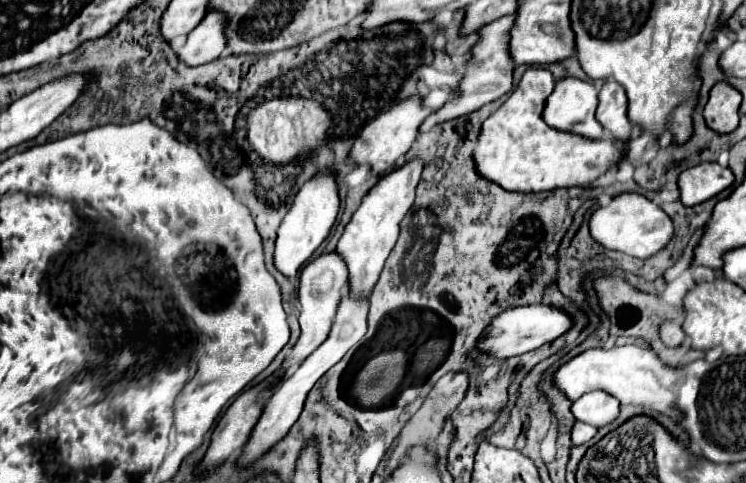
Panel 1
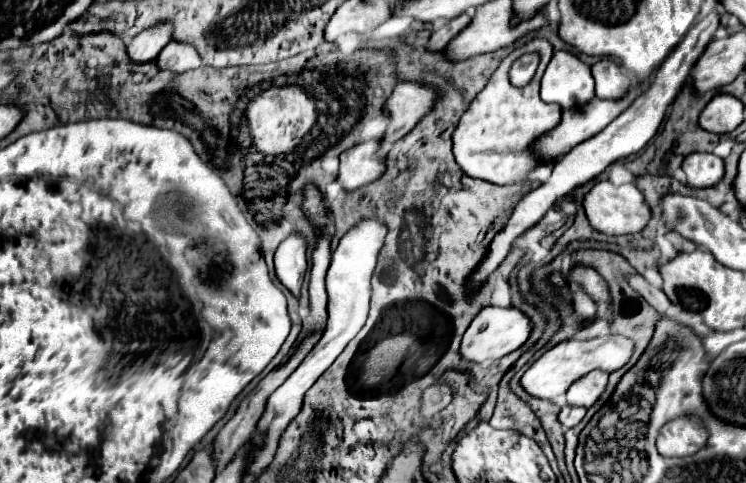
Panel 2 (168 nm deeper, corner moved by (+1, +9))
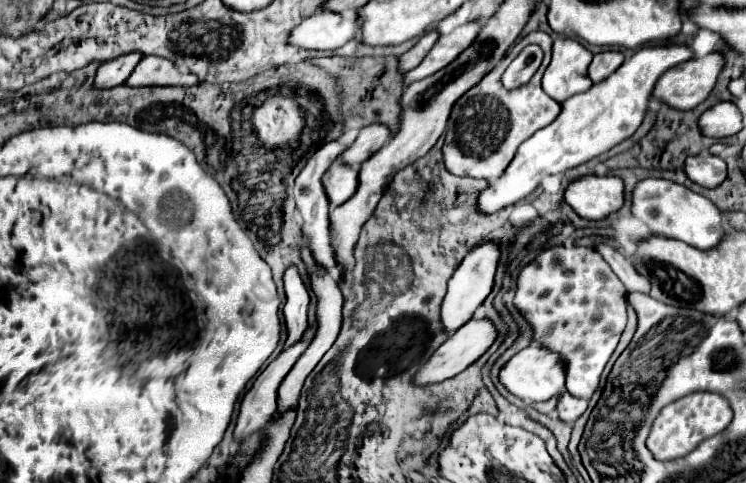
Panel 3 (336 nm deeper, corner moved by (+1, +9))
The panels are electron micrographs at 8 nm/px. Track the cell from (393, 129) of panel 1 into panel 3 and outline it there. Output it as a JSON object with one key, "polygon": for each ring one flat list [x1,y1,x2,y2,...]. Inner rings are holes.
{"polygon":[[337,161,323,175,323,187,333,207,339,207,349,197,353,197,357,185,359,185,359,169,343,163,337,165]]}

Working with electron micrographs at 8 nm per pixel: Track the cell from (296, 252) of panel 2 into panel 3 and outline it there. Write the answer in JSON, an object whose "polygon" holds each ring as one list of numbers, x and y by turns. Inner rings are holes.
{"polygon":[[295,265,287,267,283,273,283,285,285,285,285,295,287,295,287,303,283,309,285,315,285,325,289,331,287,343,285,347,293,345,295,341,301,339,301,335,307,329,307,309,309,309,309,291,297,271]]}

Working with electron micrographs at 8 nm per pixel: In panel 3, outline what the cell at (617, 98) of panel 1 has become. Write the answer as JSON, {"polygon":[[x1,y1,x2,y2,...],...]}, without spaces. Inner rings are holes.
{"polygon":[[603,51,597,53,589,65,589,77,593,83,605,81,613,71,617,71,623,63,623,53,619,51]]}

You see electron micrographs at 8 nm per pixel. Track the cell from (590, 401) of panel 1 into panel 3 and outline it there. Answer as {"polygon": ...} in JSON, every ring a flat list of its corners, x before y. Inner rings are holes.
{"polygon":[[553,247,543,251,533,263,529,263,517,281,515,305,525,315,535,331,535,343,543,343,549,349,561,353,569,361,567,369,567,391,579,399,591,399,597,391,601,373,613,355,619,337,627,325,627,301,625,301,625,287,619,277,611,271,605,259,591,247]]}

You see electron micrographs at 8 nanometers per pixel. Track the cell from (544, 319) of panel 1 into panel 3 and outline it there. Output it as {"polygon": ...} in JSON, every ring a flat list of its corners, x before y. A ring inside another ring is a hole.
{"polygon":[[487,317,467,321,467,325,463,325,461,329,457,329,457,331,449,337,449,341,445,341,445,345,441,345,441,349,437,349,437,351,433,353,433,357,429,357,429,359,421,365,421,369,419,369,417,377,415,377,415,381,417,381,419,385,427,385,427,383,439,383,439,381,445,381,445,379,449,379,449,377,455,377,457,373,461,373,461,371,465,371,469,365,473,365,483,353,487,353,487,349,497,341,497,337,499,337,497,327,495,327,493,321,489,321]]}

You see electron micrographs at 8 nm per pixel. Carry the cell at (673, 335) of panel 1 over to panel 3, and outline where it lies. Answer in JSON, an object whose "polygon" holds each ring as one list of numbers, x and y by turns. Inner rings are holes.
{"polygon":[[599,245,597,251,611,265,613,273,621,279,621,283,629,293,649,293,649,279,645,279,619,251,615,251,609,245]]}

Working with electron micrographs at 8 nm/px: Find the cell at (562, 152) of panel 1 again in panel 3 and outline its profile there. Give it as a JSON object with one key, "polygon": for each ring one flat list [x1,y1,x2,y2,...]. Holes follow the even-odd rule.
{"polygon":[[533,31,521,41,517,41,509,53,487,73,485,79,481,79,475,89,469,89,455,105,449,117,447,125,447,139,443,143,443,159,445,167,457,175,457,177,473,177,473,179,487,179,495,181,501,177,501,173,507,169,511,157,517,151,517,145,531,137,541,127,547,127,551,121,555,121,555,113,561,111,561,105,553,101,543,89,541,89,541,77,547,69,551,59,551,37,543,31],[527,45,539,45,545,53,545,59,535,73,535,77,513,91,507,91,501,85,501,75,507,69,507,65,519,55,519,51]]}

